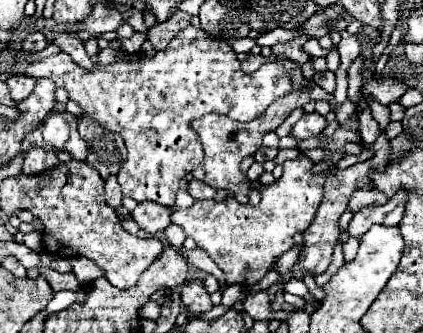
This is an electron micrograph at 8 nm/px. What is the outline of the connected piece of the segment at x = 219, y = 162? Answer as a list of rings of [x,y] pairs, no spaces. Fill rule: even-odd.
[[[289,65],[289,77],[291,77],[291,93],[287,93],[285,97],[281,97],[281,103],[279,101],[273,101],[267,111],[263,115],[259,115],[259,119],[253,119],[249,123],[235,123],[233,119],[225,119],[217,113],[209,113],[205,115],[203,119],[197,119],[193,123],[197,135],[199,135],[199,141],[203,143],[203,151],[205,151],[205,161],[203,161],[203,169],[205,169],[205,183],[211,183],[211,187],[217,187],[217,189],[225,189],[229,193],[243,193],[243,195],[249,195],[253,191],[253,185],[251,181],[241,175],[241,161],[247,159],[249,155],[253,155],[259,147],[261,147],[261,139],[265,133],[277,129],[283,119],[295,109],[295,107],[302,107],[310,100],[317,99],[331,99],[333,103],[333,97],[329,93],[325,93],[321,87],[317,87],[315,83],[305,83],[303,81],[303,75],[301,75],[301,69],[297,65]],[[302,86],[306,86],[308,89],[306,92],[299,91]]]

